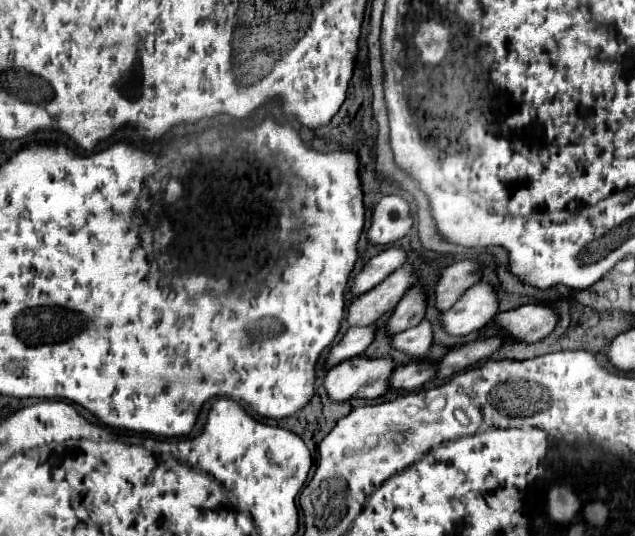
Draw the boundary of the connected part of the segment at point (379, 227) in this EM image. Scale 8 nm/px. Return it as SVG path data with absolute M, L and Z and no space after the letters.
M384 196L374 210L368 238L374 244L392 244L408 234L412 222L414 220L410 216L410 204L402 196Z

